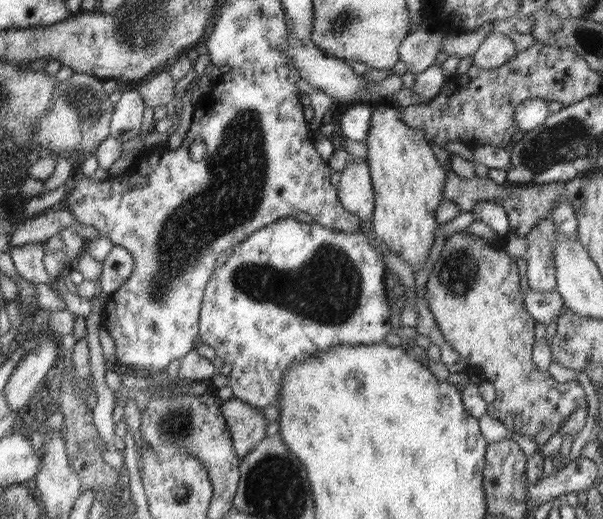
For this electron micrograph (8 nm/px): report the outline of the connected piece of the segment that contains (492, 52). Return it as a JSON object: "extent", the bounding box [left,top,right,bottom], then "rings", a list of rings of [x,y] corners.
{"extent":[472,30,518,69],"rings":[[[493,30],[472,55],[472,64],[479,65],[481,69],[494,69],[513,60],[518,51],[510,37]]]}

